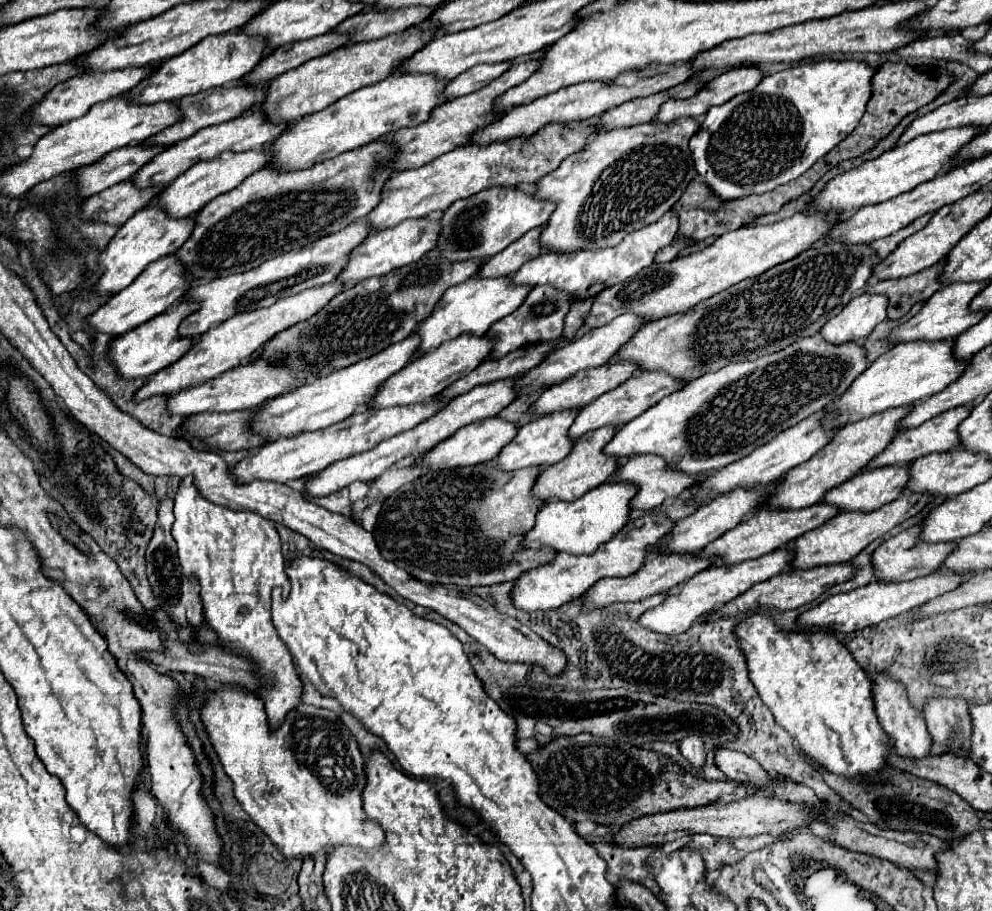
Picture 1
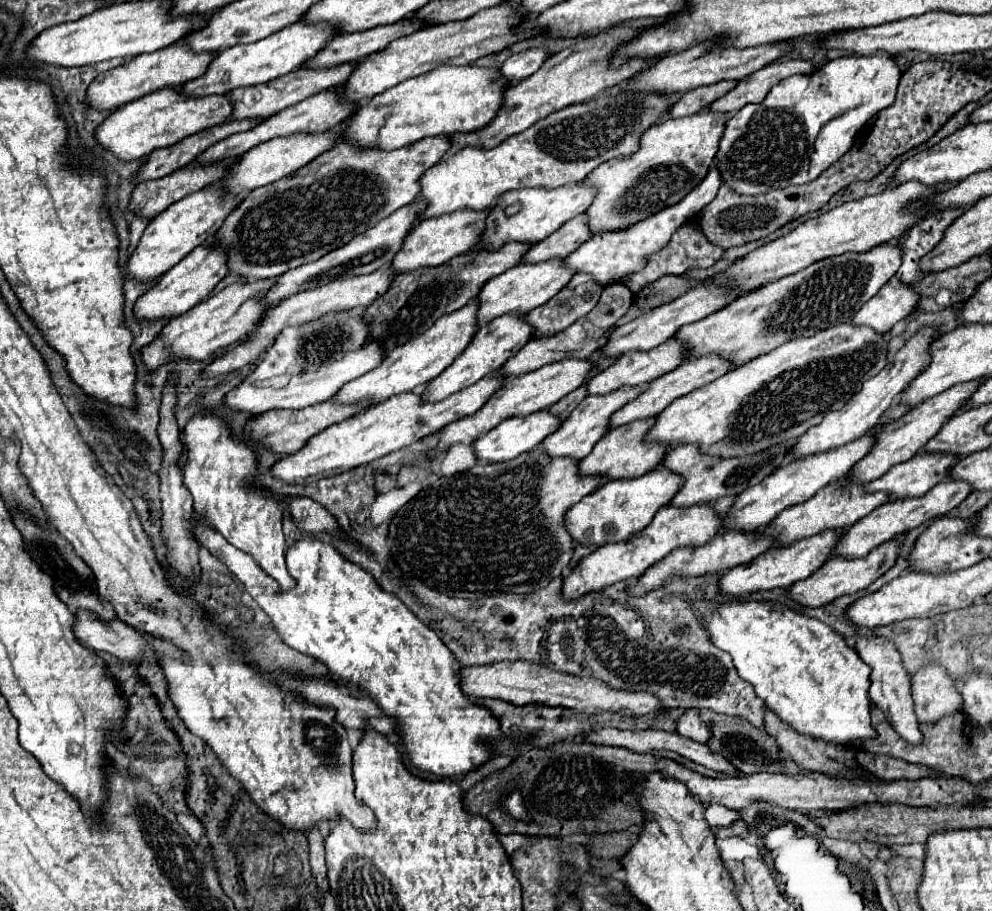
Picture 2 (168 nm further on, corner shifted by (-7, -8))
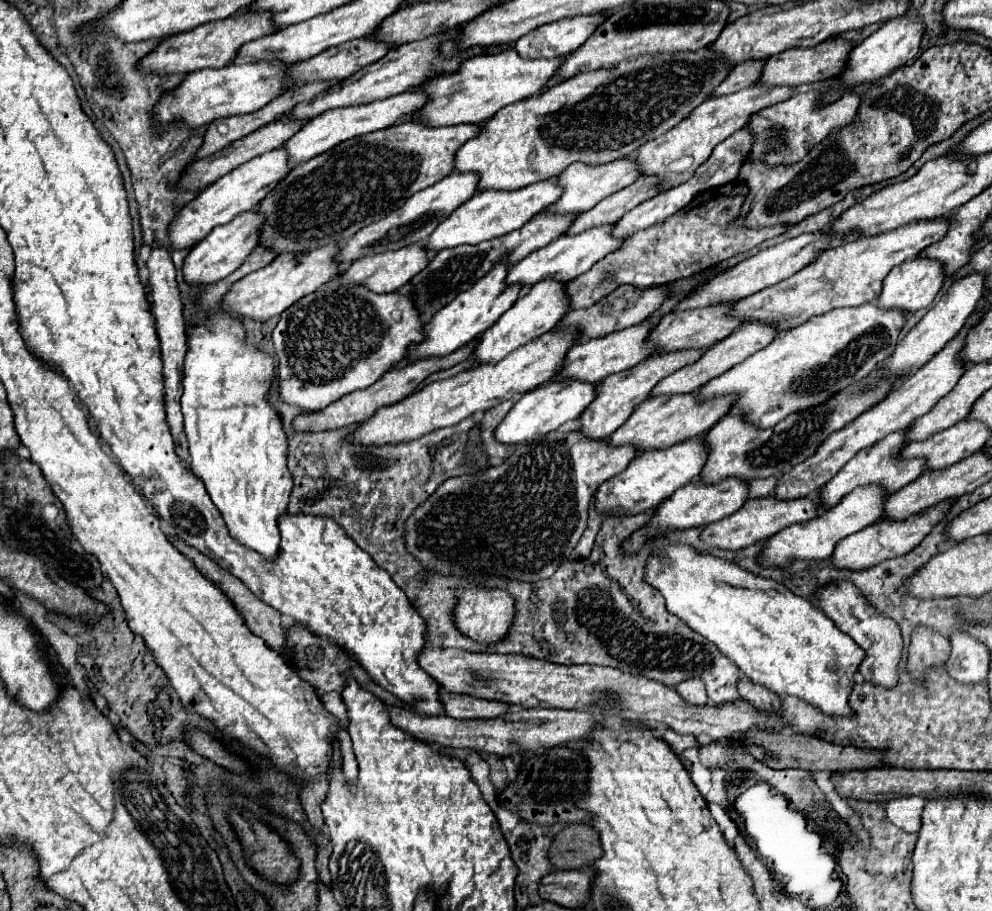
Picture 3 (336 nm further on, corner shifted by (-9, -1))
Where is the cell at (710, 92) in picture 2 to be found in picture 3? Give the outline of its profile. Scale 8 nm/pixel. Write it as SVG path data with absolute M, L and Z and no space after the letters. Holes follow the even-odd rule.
M746 61L746 63L740 63L740 65L732 67L732 71L724 79L724 83L714 89L714 95L720 97L720 95L736 93L740 89L746 89L746 87L754 85L758 81L760 73L762 73L762 65L764 65L764 61Z

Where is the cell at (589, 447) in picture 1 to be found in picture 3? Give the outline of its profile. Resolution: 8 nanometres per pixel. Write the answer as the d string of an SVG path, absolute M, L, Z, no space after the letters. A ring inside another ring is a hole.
M694 393L686 395L662 395L662 397L650 397L644 403L640 403L634 413L628 417L628 421L618 427L608 443L612 447L622 447L622 445L632 445L638 453L644 451L656 451L656 449L668 449L680 441L686 441L690 437L706 433L720 417L724 417L730 411L730 397L718 397L708 403L700 403Z

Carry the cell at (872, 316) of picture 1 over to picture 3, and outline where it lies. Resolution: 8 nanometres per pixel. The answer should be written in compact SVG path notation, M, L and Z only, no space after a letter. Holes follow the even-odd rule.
M912 259L912 261L904 261L902 265L896 265L884 279L882 283L882 293L876 301L878 307L882 309L902 309L902 311L908 311L908 313L914 313L918 309L924 309L924 307L930 307L936 293L940 291L944 283L944 271L942 267L932 261L932 259Z

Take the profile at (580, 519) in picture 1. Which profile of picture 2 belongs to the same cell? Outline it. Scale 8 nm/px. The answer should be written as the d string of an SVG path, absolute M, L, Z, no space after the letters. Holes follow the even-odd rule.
M664 466L650 470L638 478L626 480L608 480L596 492L574 504L566 514L566 526L574 542L580 544L606 544L606 542L622 542L628 540L634 532L646 528L658 508L670 504L674 494L682 488L682 476L670 472Z

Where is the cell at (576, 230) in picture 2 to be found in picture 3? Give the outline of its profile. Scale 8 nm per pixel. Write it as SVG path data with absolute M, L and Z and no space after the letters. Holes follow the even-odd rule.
M640 177L636 183L628 185L626 189L608 195L602 199L598 205L594 205L590 211L580 213L568 231L564 235L578 235L590 227L600 227L600 225L610 225L616 223L626 211L634 209L646 199L652 199L656 195L656 181L654 177Z

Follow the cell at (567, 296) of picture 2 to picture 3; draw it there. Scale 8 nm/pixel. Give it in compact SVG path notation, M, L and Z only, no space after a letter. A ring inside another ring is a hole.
M730 183L718 189L704 191L694 201L690 201L682 211L668 217L662 225L654 225L650 229L638 231L636 235L628 237L620 249L608 253L604 259L594 263L592 269L586 271L584 275L568 281L566 297L568 297L570 309L592 307L594 303L598 303L602 297L612 293L622 283L638 287L640 275L650 275L654 287L666 285L676 279L692 277L694 273L700 273L732 255L750 251L762 241L786 231L788 225L776 225L776 227L764 227L764 229L728 227L728 223L738 215L744 195L746 195L746 189L740 183Z

